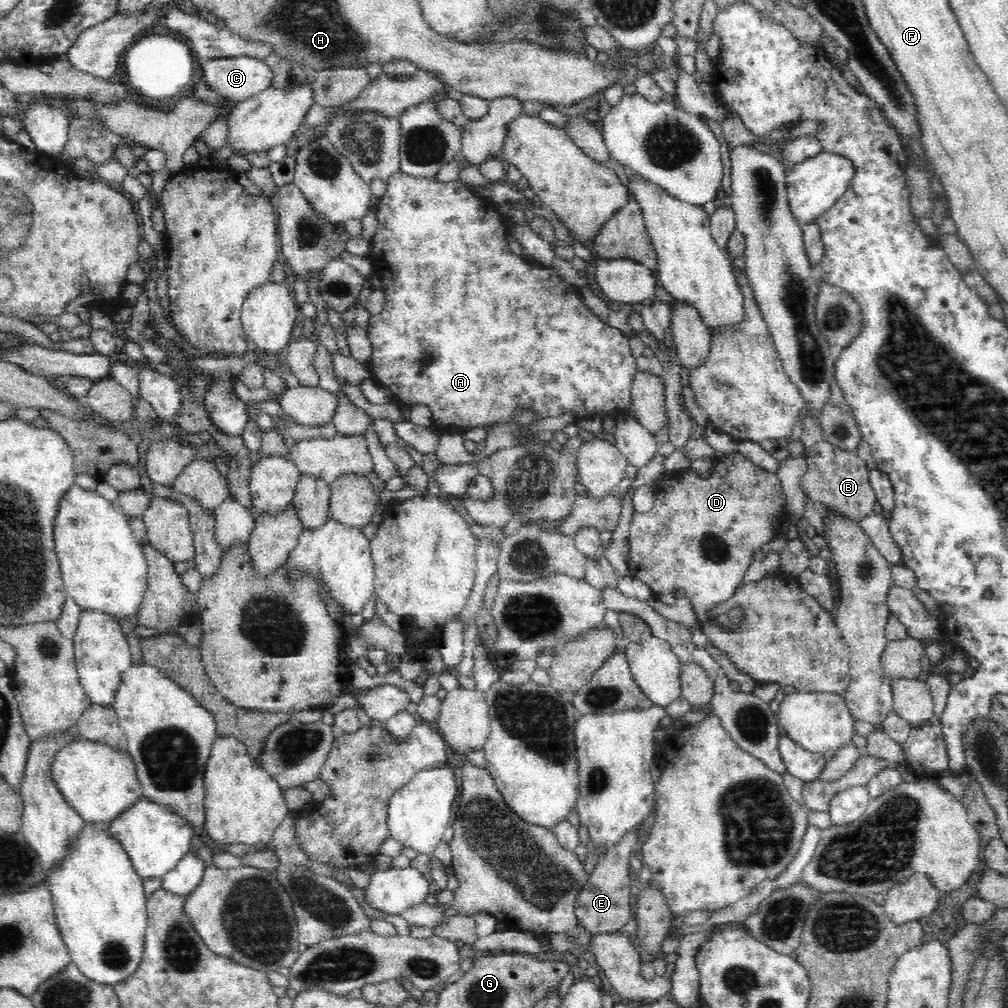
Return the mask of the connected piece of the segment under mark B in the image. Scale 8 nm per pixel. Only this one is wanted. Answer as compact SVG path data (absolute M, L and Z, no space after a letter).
M825 441L816 443L807 450L808 470L802 477L802 489L812 502L826 509L837 510L852 520L861 521L874 513L878 501L869 480L868 468L856 452L848 452Z

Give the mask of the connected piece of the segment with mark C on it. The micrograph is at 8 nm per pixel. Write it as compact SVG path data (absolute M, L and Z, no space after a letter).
M249 56L210 58L202 61L207 86L235 103L248 100L272 87L274 73L265 61Z

